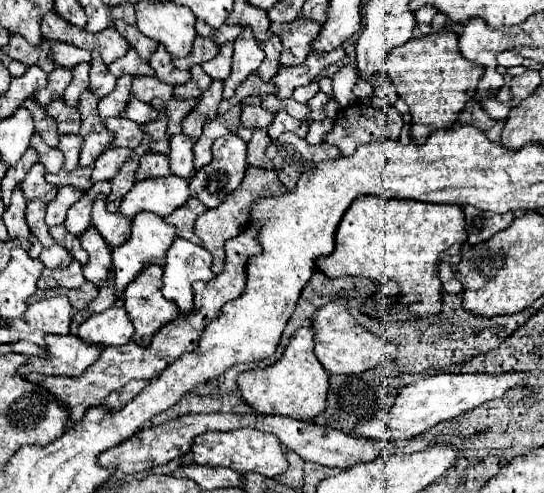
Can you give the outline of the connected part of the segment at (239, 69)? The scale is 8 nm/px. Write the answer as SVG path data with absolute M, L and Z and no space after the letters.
M251 27L243 29L239 39L235 39L233 47L235 47L235 53L233 53L233 73L231 73L231 77L227 77L223 81L223 85L225 85L223 97L235 95L235 89L247 79L249 73L257 71L257 67L265 59L263 49L259 49L259 45L255 43Z

